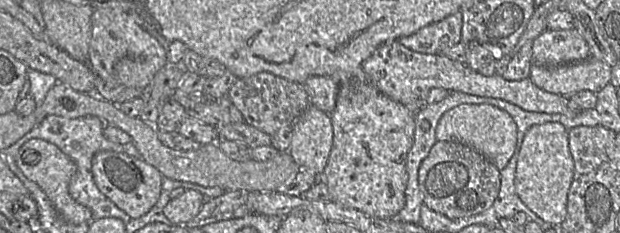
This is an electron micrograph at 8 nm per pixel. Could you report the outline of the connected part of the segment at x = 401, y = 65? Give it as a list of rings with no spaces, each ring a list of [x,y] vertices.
[[[399,40],[379,46],[363,62],[363,70],[369,81],[384,95],[416,112],[426,104],[430,90],[446,89],[449,92],[463,92],[480,97],[502,99],[530,112],[563,114],[574,117],[581,110],[573,110],[569,96],[549,93],[537,87],[528,77],[508,81],[503,76],[484,76],[466,64],[452,60],[443,54],[423,54],[403,46]]]

